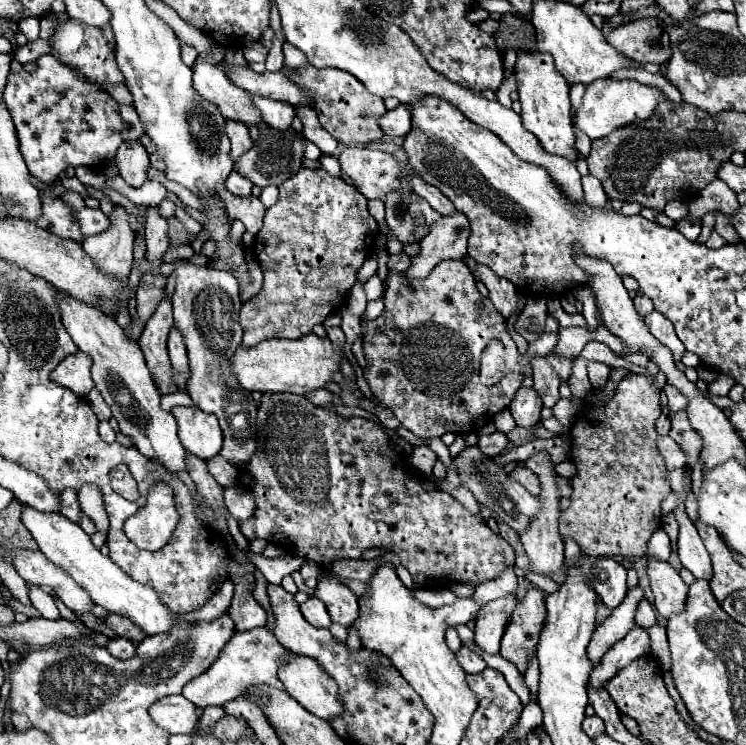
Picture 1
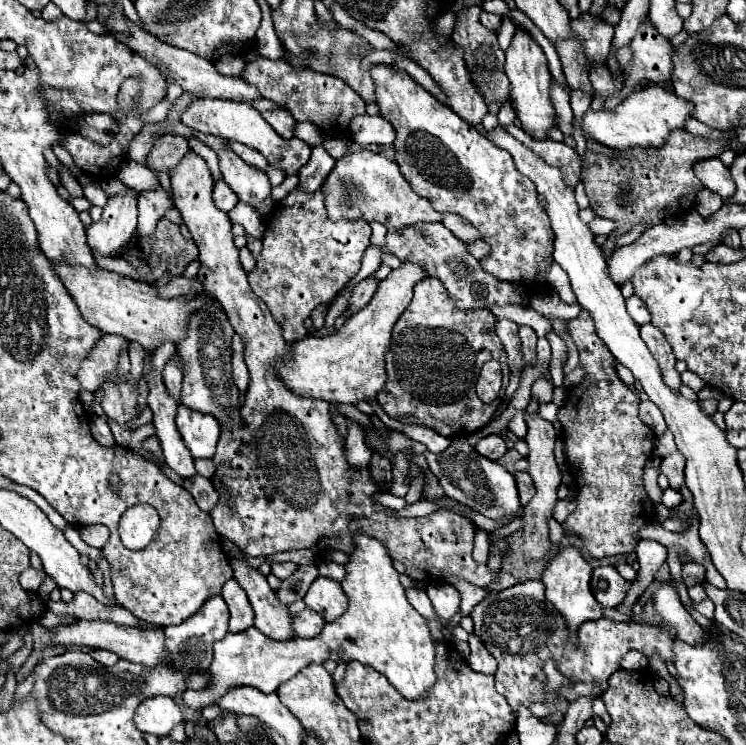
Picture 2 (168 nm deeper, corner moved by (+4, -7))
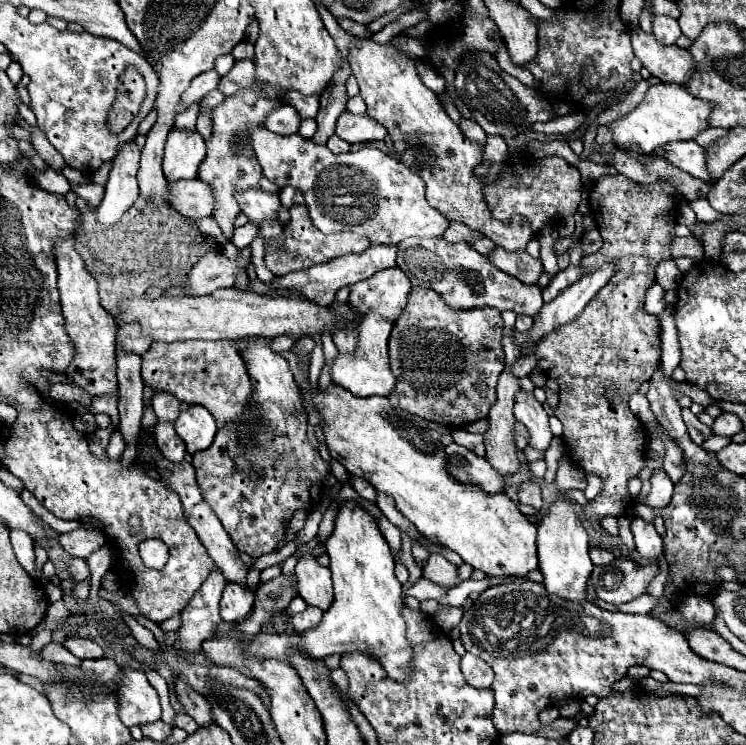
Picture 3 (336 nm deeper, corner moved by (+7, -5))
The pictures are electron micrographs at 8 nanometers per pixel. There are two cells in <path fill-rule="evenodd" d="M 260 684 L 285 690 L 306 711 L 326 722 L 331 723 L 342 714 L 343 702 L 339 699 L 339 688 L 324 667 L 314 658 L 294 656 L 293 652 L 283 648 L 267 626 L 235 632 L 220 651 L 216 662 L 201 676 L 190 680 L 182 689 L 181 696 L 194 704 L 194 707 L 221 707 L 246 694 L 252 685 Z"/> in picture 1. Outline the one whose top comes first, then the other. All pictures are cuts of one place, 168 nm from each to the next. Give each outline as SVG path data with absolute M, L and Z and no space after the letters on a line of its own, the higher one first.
M267 626L254 628L245 632L235 632L229 642L220 651L216 662L201 676L189 681L182 689L184 696L194 707L221 707L243 694L252 685L268 685L272 688L284 689L278 678L278 670L282 663L293 657L293 652L283 648L282 643Z
M295 655L289 661L281 664L277 675L284 685L283 690L310 714L329 723L342 714L343 702L342 699L339 699L339 688L318 660L308 656Z

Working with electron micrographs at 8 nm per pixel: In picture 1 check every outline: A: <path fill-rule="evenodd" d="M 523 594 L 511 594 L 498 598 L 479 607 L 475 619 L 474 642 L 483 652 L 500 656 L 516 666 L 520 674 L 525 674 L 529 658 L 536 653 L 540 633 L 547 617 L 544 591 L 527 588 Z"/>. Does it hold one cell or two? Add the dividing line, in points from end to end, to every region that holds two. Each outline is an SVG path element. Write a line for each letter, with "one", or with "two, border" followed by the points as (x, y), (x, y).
A: two, border (520, 595), (511, 611), (509, 620), (505, 624), (500, 640), (499, 652)

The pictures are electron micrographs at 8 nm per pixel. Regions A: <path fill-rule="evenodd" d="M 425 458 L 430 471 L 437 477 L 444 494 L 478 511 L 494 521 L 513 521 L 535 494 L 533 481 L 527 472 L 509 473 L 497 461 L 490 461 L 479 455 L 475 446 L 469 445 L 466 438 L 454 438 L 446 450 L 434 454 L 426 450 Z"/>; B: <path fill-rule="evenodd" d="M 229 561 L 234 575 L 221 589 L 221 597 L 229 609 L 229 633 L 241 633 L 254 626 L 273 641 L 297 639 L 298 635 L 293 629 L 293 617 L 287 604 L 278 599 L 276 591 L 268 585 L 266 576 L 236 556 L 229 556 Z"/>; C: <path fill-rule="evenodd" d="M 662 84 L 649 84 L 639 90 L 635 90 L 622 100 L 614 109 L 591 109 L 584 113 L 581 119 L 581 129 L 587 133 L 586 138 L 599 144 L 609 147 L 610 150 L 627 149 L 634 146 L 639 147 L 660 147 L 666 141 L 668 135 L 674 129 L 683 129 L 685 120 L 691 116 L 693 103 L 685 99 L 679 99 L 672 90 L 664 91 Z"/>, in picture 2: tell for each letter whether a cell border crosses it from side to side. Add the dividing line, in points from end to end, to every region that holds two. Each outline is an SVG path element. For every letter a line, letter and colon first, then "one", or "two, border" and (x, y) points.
A: two, border (514, 474), (519, 503), (522, 506)
B: two, border (233, 576), (244, 589), (249, 604), (253, 608), (253, 625)
C: one

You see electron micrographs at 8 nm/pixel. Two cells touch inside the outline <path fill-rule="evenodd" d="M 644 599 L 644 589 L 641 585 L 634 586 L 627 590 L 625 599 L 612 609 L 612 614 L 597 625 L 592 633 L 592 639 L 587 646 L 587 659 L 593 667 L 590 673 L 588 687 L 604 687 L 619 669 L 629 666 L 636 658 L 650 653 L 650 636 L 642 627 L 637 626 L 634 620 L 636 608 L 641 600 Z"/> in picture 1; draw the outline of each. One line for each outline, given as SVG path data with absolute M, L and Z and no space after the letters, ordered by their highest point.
M641 585L628 589L625 599L619 606L613 608L612 614L602 624L596 626L587 646L587 659L592 667L597 667L605 652L636 628L634 614L642 599L644 599L644 589Z
M642 627L632 629L626 637L618 641L602 656L601 663L593 667L588 687L604 687L619 669L629 666L636 658L650 653L650 636Z

